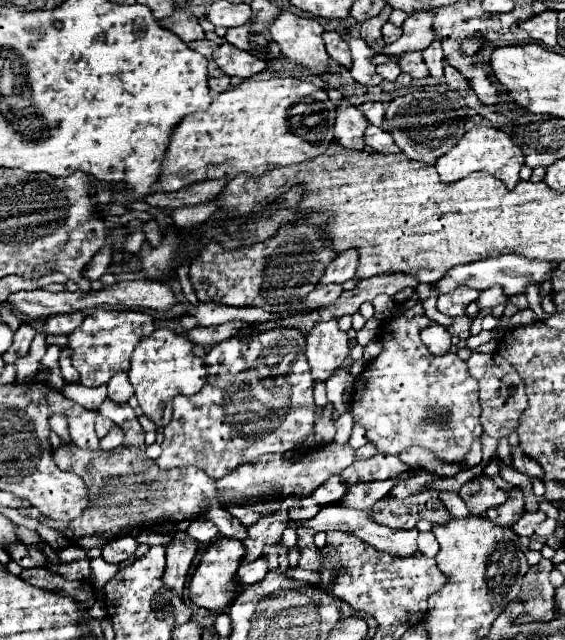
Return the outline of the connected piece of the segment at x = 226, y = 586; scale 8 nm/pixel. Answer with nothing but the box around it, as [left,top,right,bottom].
[190,537,244,613]

